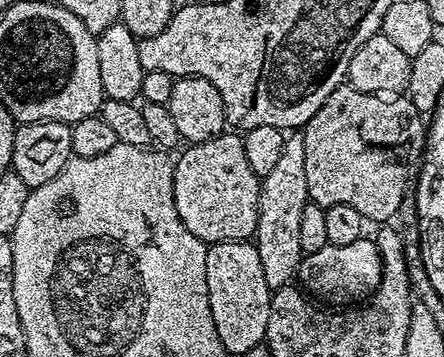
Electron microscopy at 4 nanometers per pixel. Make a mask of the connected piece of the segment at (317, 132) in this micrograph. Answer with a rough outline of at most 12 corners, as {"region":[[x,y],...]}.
{"region":[[345,83],[304,124],[309,202],[391,222],[424,151],[404,95]]}

